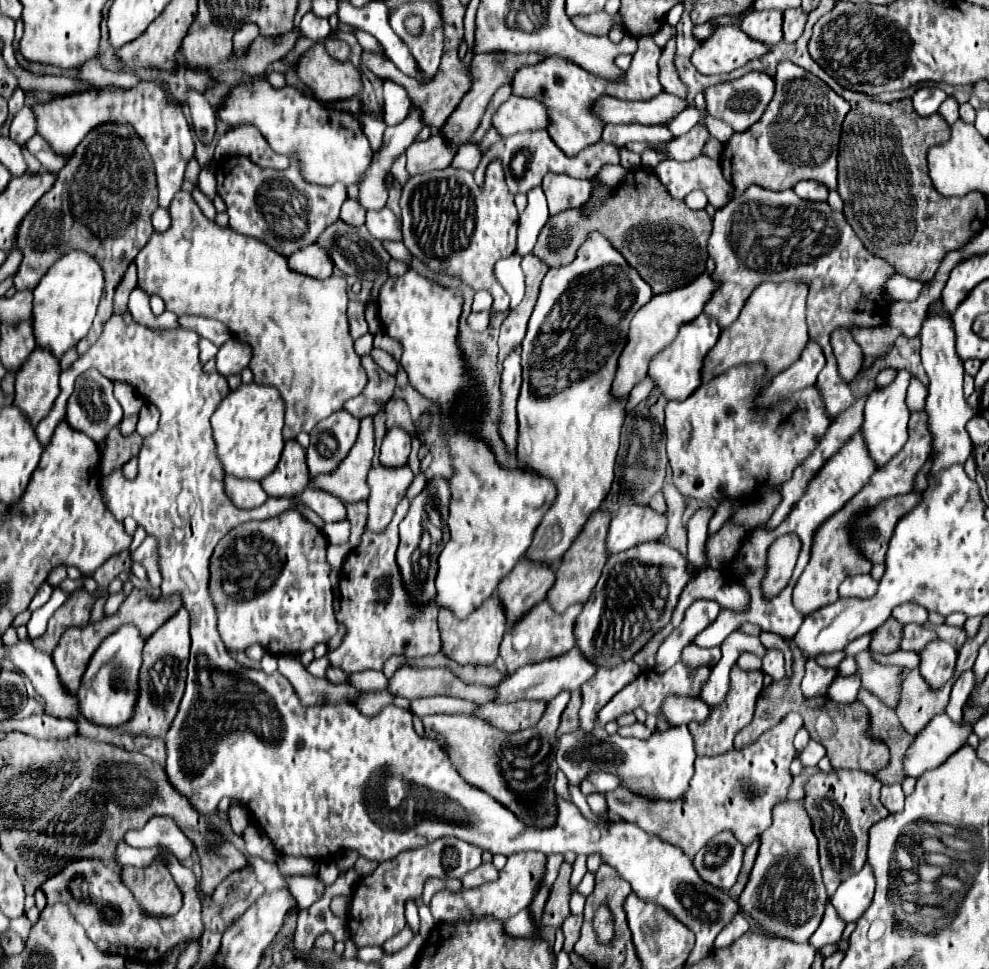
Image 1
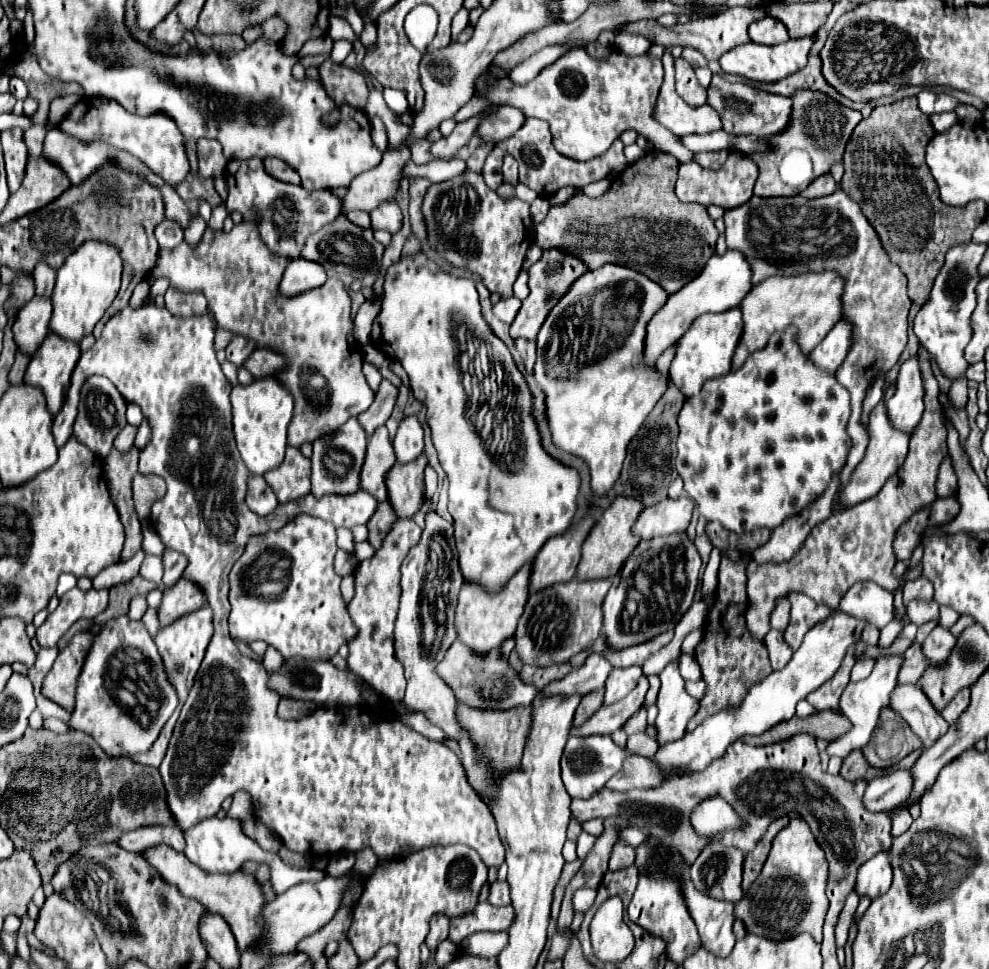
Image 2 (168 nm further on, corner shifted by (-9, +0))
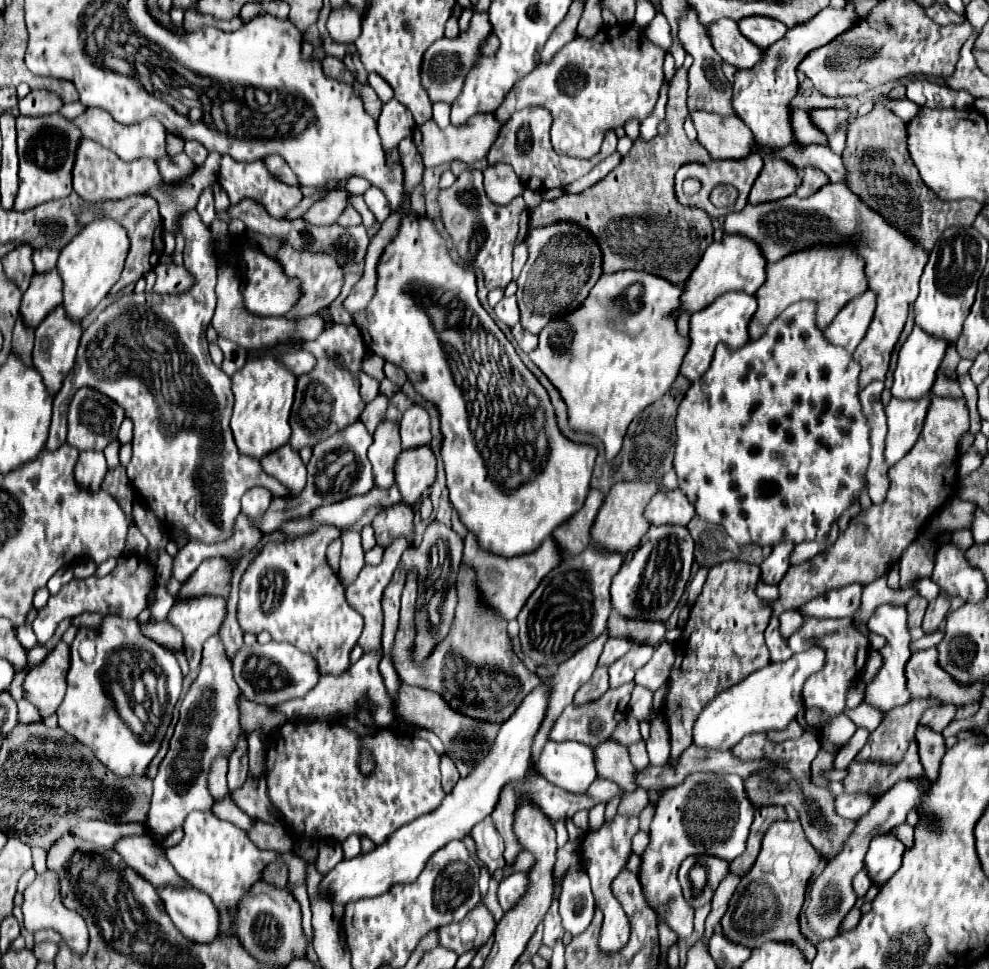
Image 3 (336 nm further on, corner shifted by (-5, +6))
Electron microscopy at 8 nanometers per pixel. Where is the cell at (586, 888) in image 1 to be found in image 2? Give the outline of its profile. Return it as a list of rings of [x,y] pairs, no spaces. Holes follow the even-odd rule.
[[[581,888],[581,890],[577,890],[575,896],[573,896],[573,908],[575,908],[575,912],[585,912],[585,910],[589,910],[589,908],[593,906],[595,896],[597,896],[597,892],[591,890],[591,888]]]

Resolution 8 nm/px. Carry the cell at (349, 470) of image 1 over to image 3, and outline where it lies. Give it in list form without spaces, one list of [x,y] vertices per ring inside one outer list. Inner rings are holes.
[[[385,420],[373,434],[369,448],[369,460],[373,464],[375,482],[379,488],[391,488],[395,484],[395,462],[401,454],[399,424]]]

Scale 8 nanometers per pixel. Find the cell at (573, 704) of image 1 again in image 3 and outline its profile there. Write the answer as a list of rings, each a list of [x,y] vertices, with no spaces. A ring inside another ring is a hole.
[[[599,666],[599,668],[595,668],[591,680],[585,682],[585,684],[577,690],[577,694],[575,694],[575,704],[587,704],[587,702],[593,702],[593,700],[601,698],[607,690],[609,690],[607,668]]]

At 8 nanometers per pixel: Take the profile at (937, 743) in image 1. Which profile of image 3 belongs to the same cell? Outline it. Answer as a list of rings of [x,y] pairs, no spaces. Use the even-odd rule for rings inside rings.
[[[841,794],[835,798],[835,814],[839,814],[841,818],[849,818],[849,820],[859,820],[861,816],[865,816],[869,812],[869,808],[875,804],[875,800],[871,800],[871,796],[847,796]]]

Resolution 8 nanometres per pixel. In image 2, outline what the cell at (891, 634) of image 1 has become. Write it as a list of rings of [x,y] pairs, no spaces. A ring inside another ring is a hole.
[[[913,642],[903,656],[905,656],[905,660],[903,660],[901,670],[899,670],[899,682],[917,684],[919,676],[921,676],[923,670],[929,666],[929,662],[923,658],[921,644],[919,644],[919,642]]]

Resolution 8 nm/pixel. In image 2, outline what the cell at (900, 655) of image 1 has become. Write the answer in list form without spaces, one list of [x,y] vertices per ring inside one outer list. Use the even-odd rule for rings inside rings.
[[[868,624],[864,628],[863,634],[861,634],[860,641],[864,641],[872,646],[877,646],[879,635],[880,630],[875,626]]]

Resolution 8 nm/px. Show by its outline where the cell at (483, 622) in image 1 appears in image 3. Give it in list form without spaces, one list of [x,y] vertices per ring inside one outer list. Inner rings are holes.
[[[469,532],[465,536],[463,560],[477,570],[477,582],[479,582],[479,588],[481,588],[487,604],[495,606],[497,608],[495,612],[501,612],[501,616],[505,620],[515,620],[517,614],[521,612],[523,604],[527,602],[527,596],[531,596],[531,592],[539,586],[539,582],[547,576],[547,572],[551,572],[551,568],[557,568],[561,564],[563,552],[559,550],[559,546],[553,538],[547,538],[547,540],[543,540],[543,544],[537,550],[533,550],[529,554],[503,558],[503,556],[481,550],[475,534]]]

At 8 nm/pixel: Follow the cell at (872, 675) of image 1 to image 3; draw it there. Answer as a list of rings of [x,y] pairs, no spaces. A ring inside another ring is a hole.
[[[919,728],[915,738],[917,738],[917,744],[919,744],[919,756],[921,756],[921,764],[927,772],[927,778],[931,782],[935,782],[939,778],[941,758],[945,754],[943,736],[937,734],[937,732],[929,732],[929,728]]]

